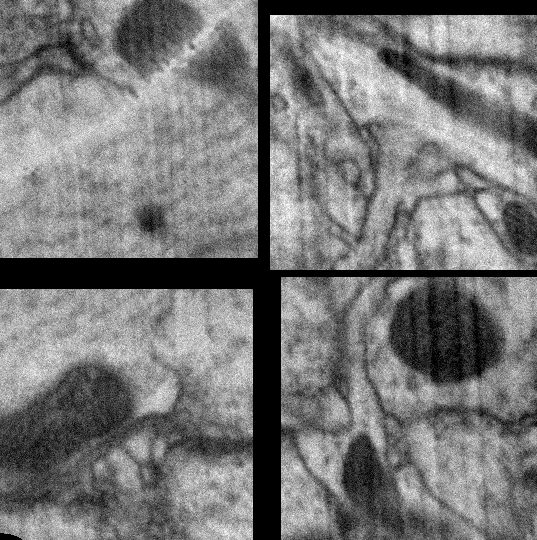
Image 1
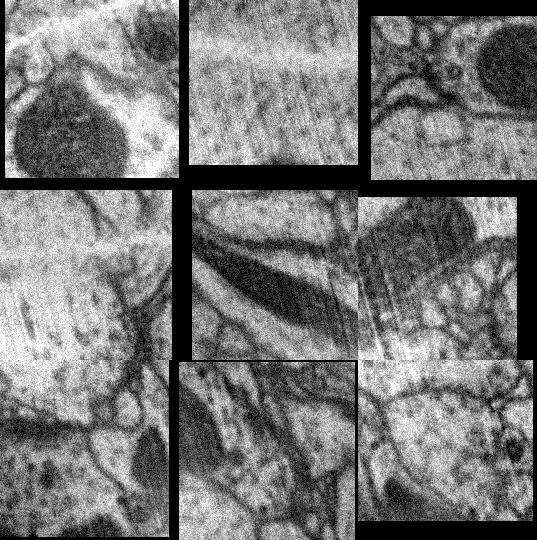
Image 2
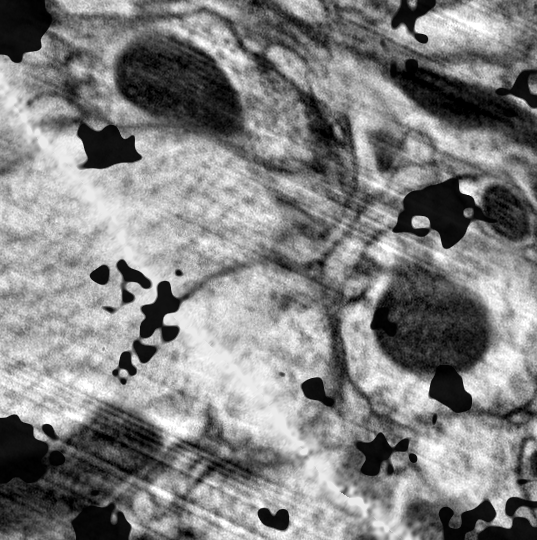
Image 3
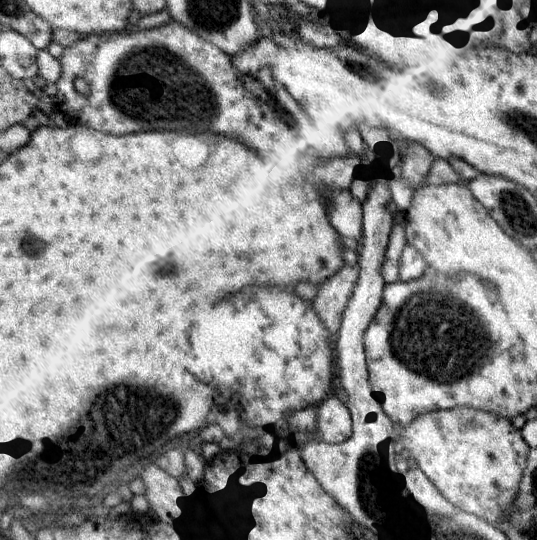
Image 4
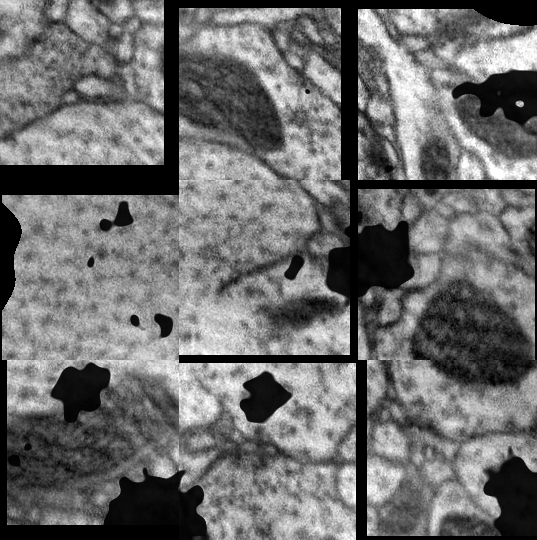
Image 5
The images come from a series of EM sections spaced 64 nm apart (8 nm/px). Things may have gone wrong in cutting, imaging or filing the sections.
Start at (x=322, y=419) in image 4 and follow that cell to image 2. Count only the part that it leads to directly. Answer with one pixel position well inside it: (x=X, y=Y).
(x=128, y=411)

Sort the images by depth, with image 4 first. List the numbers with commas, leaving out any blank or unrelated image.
4, 1, 2, 3, 5

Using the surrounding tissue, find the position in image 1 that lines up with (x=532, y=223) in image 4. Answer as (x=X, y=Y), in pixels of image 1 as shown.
(x=534, y=239)

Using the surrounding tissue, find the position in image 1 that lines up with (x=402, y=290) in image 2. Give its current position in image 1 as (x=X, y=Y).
(x=58, y=464)

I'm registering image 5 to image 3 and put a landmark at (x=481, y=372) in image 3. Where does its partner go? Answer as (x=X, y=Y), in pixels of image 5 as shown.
(x=526, y=390)

